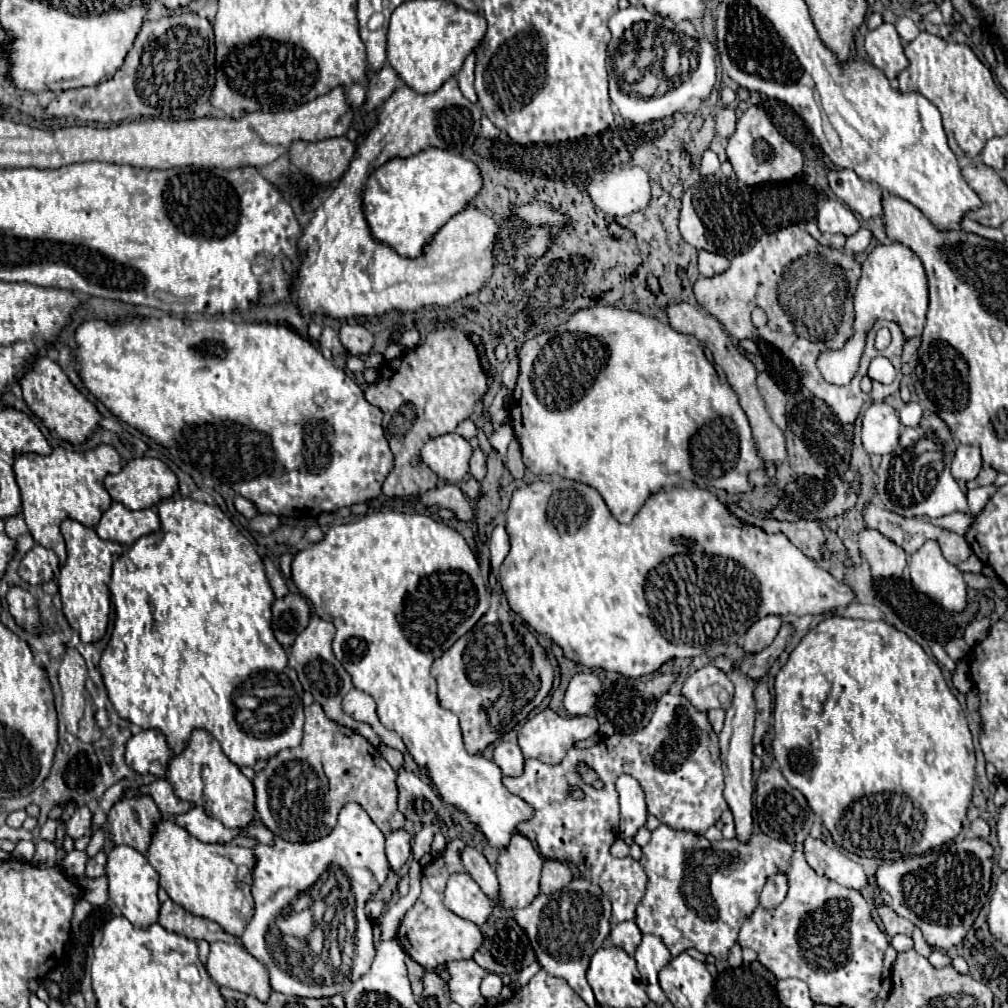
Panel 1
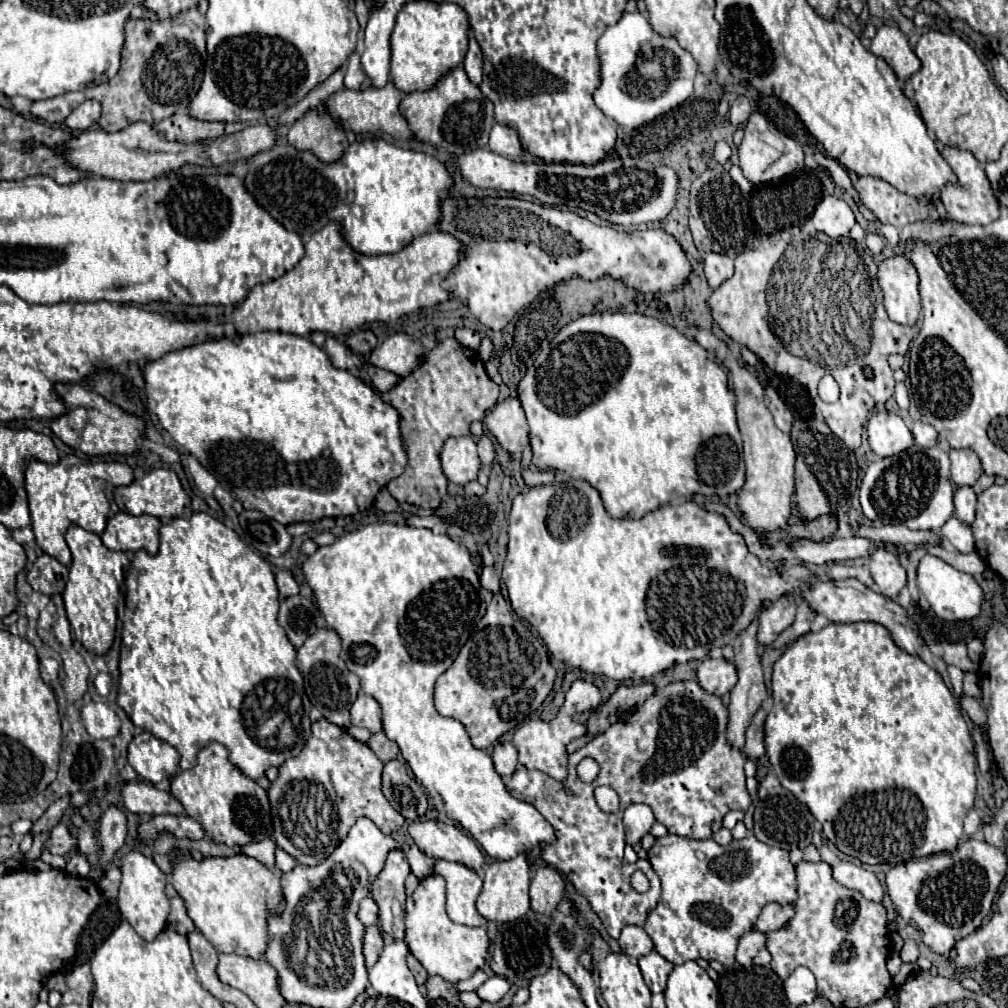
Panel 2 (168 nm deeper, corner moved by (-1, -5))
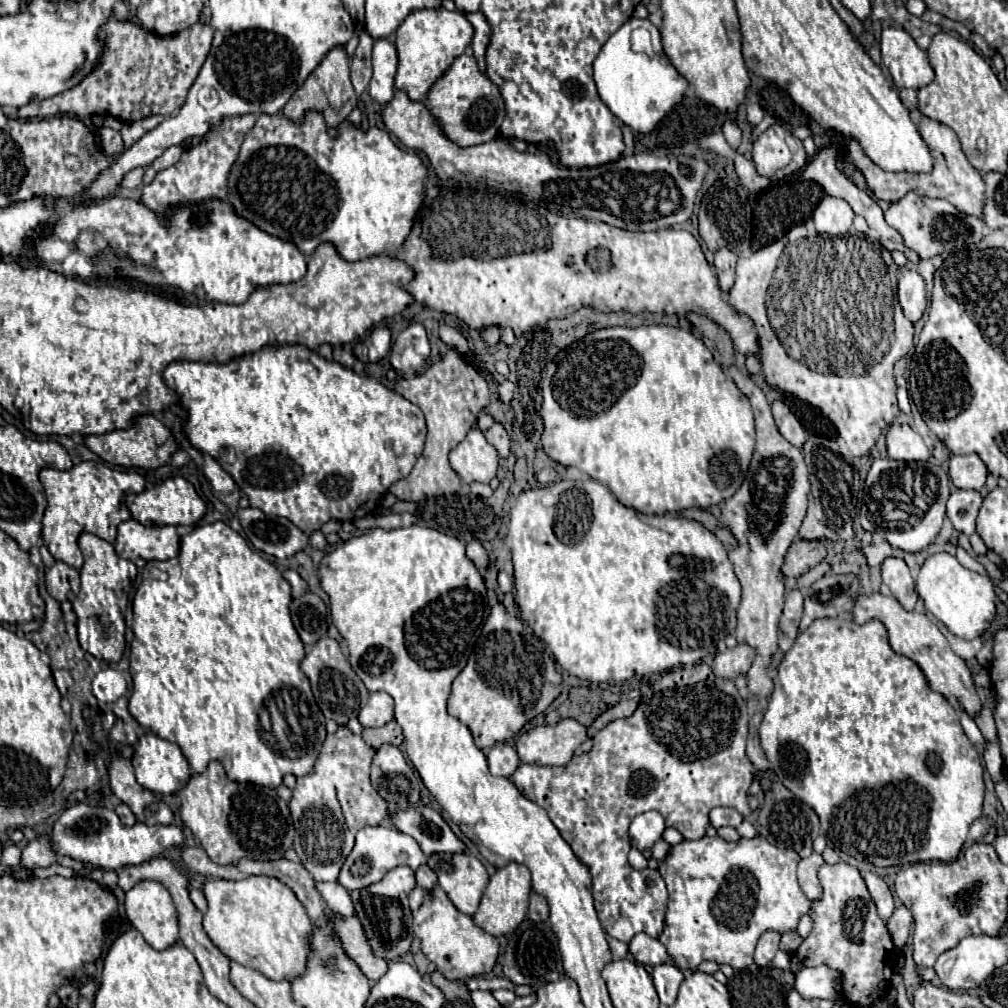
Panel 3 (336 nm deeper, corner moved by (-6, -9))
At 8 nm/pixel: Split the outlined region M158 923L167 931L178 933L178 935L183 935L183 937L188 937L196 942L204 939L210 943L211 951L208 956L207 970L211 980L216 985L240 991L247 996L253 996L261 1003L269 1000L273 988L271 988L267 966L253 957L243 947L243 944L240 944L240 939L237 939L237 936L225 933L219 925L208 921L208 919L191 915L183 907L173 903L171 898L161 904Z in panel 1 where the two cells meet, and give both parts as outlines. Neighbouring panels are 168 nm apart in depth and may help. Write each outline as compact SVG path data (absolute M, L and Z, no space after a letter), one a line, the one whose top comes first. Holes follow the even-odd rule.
M171 898L161 904L158 923L167 931L178 933L196 942L204 939L209 943L214 943L214 941L240 943L237 936L225 933L219 925L208 919L191 915L183 907L173 903Z
M214 941L210 943L211 951L209 953L207 970L211 980L216 985L226 987L235 991L245 993L247 996L253 996L261 1003L267 1002L273 988L270 984L270 976L267 966L257 960L240 943L226 943L223 941Z

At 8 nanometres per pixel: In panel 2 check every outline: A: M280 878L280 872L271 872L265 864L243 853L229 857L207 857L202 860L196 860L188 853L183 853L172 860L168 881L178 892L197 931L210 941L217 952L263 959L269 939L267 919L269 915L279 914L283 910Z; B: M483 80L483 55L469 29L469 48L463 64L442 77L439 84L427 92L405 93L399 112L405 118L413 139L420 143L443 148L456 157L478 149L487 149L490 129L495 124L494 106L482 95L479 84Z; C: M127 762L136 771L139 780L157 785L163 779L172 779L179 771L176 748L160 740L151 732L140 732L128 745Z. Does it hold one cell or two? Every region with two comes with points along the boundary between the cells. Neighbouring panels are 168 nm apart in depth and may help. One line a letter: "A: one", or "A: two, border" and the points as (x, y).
A: one
B: two, border (463, 64), (462, 67), (467, 77), (478, 86)
C: one

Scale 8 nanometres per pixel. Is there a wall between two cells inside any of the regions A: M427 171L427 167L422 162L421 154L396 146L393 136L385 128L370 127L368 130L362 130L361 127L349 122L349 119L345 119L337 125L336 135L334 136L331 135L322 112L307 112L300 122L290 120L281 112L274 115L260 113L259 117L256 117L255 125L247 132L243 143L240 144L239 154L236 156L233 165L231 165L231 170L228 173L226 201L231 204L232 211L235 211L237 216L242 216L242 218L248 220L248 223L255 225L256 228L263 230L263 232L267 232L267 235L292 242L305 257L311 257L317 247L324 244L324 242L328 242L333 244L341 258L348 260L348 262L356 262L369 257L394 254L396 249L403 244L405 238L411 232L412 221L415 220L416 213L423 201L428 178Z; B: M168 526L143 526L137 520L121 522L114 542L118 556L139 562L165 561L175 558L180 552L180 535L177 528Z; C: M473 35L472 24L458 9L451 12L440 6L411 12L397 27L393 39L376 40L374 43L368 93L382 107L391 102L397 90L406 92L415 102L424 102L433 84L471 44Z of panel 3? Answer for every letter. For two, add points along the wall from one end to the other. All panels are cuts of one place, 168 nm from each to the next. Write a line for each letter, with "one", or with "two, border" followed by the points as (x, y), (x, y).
A: one
B: one
C: two, border (393, 39), (397, 57), (397, 69), (393, 85), (397, 89)

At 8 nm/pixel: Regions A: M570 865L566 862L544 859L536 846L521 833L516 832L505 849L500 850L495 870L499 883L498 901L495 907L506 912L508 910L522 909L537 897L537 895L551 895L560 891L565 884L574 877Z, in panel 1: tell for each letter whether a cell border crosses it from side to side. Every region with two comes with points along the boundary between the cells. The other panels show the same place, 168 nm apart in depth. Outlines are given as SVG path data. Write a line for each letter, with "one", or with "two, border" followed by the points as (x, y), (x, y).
A: two, border (544, 859), (538, 882), (540, 893)

